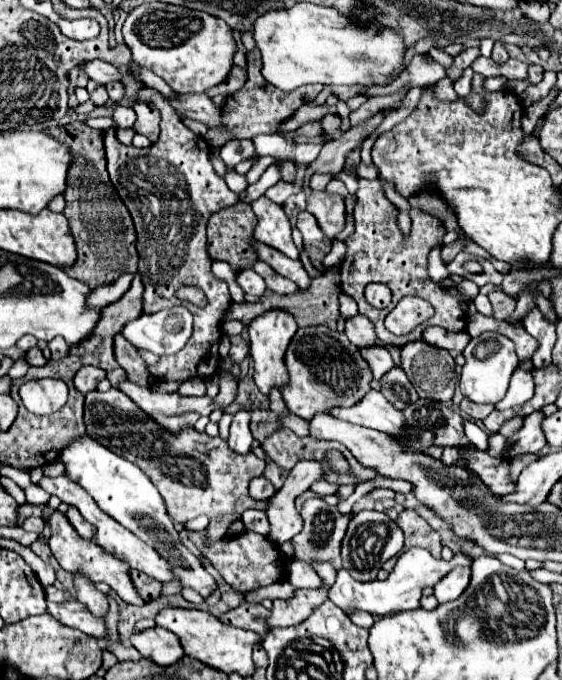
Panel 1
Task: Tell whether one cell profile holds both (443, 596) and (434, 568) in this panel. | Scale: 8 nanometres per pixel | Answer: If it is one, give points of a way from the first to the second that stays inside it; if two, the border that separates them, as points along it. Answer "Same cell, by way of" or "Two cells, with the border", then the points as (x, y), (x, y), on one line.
Two cells, with the border (433, 587), (453, 569), (460, 566), (470, 566)

